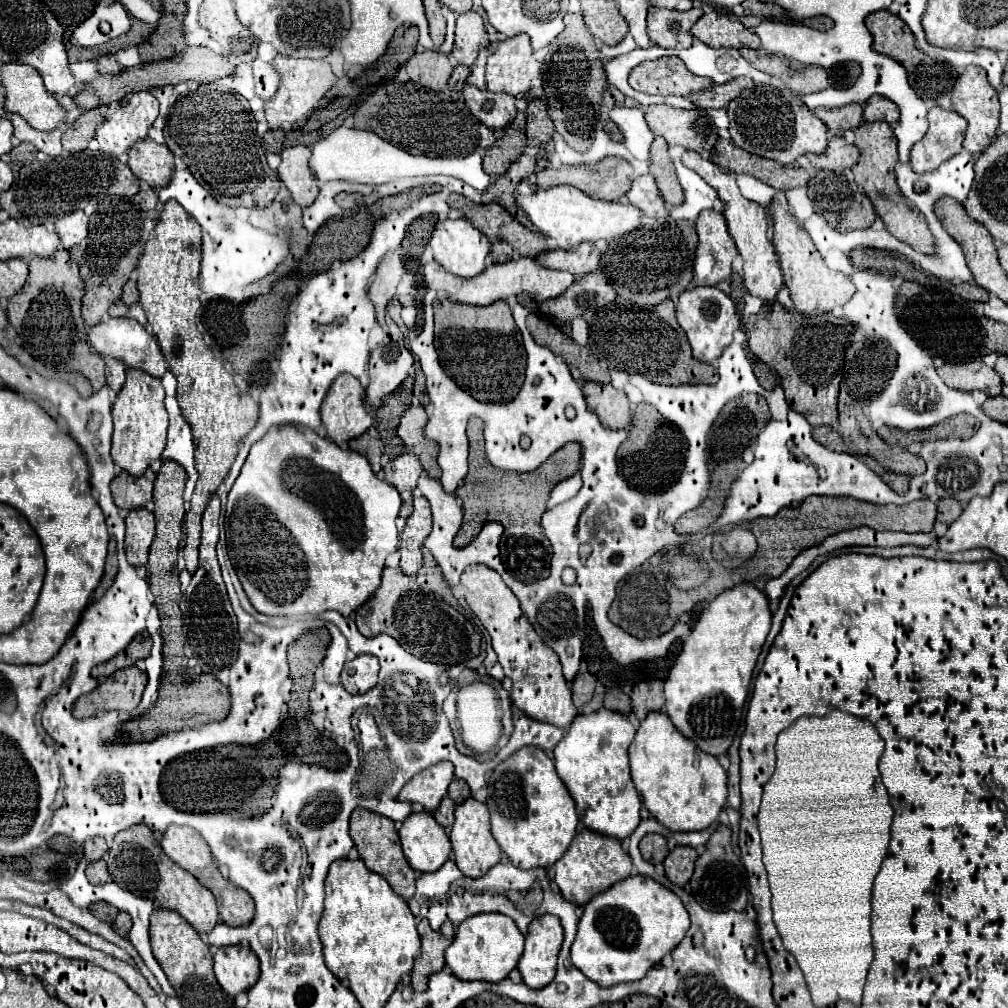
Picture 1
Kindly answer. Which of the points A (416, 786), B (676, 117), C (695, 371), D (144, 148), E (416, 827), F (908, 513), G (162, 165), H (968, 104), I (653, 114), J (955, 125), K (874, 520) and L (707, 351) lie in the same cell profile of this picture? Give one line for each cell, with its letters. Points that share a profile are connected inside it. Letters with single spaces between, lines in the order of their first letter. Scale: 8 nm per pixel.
A
B I
C
D G
E
F K
H
J
L

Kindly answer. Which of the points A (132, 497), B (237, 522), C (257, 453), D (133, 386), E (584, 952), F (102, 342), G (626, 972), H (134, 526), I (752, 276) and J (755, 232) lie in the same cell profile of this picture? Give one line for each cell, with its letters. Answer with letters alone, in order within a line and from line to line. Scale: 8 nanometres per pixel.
A
B C
D
E G
F
H
I J

